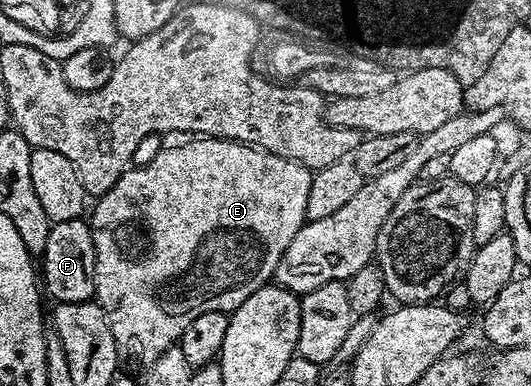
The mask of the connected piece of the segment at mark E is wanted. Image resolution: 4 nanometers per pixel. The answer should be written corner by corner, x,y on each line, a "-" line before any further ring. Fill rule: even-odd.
195,136
190,140
183,140
180,146
171,146
160,154
155,154
144,166
132,165
124,170
123,175
109,188
109,192
98,195
95,211
89,217
91,235
93,236
93,248
95,249
95,298
100,308
107,313
107,323
113,332
117,343
124,355
132,354
143,368
151,366
161,352
165,352
170,346
176,345
180,336
197,320
197,316
205,316
205,312
221,312
230,315
253,292
257,292
262,286
268,285
274,279
275,269
285,256
285,248
297,236
297,232
308,221
307,200
311,187
312,171
300,162
294,162
288,158
282,158
276,154
270,154
268,150
260,150
258,146
249,146
246,142
230,142
228,138
209,138

